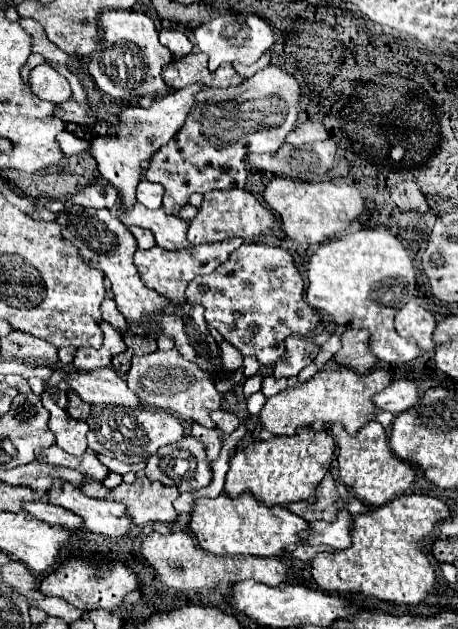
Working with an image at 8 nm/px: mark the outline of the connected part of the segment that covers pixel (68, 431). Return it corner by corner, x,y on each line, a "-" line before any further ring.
48,385
44,389
44,393
42,393
42,403
50,411
50,423
48,423
48,427
54,433
58,447
62,447
66,453
82,455
86,451
88,425
82,423
82,421
78,421
78,419
72,419
68,415
68,411
62,409
58,405
58,401
52,397
56,393
58,393
56,385

